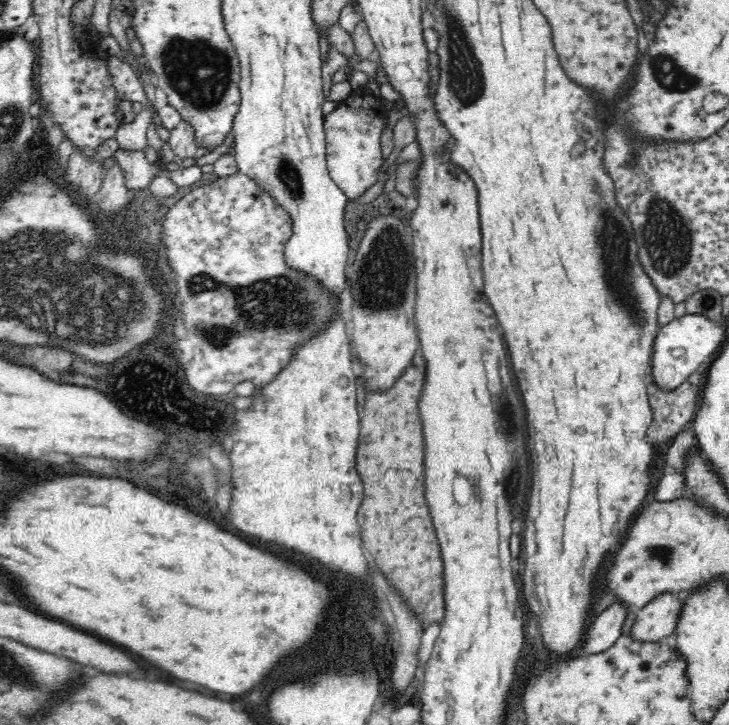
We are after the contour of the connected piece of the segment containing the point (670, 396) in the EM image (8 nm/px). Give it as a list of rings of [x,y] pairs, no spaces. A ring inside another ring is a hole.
[[[650,383],[646,394],[652,409],[653,420],[647,430],[650,441],[666,442],[678,432],[691,427],[698,408],[698,385],[682,383],[678,388],[667,391]]]

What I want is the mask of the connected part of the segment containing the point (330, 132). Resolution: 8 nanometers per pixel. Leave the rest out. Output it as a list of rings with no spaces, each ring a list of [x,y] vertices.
[[[367,84],[354,88],[339,102],[329,115],[325,116],[326,161],[330,177],[350,199],[358,198],[362,192],[377,182],[378,168],[383,163],[380,136],[388,123],[384,98],[377,88]]]

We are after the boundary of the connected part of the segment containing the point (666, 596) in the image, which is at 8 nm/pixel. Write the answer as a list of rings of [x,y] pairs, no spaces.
[[[662,593],[637,611],[630,637],[637,642],[657,642],[667,639],[675,632],[680,616],[682,596],[677,593]]]

